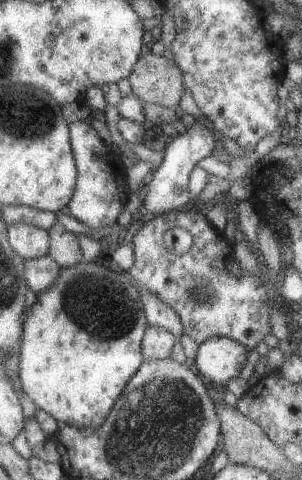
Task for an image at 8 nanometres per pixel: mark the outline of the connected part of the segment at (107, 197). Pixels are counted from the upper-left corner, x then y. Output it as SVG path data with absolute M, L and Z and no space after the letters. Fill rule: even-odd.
M88 119L74 122L70 127L79 178L75 194L68 206L77 220L93 230L101 230L113 221L116 223L118 215L122 213L122 207L128 203L128 197L132 191L128 185L126 167L122 165L121 158L114 153L110 145L90 125Z

